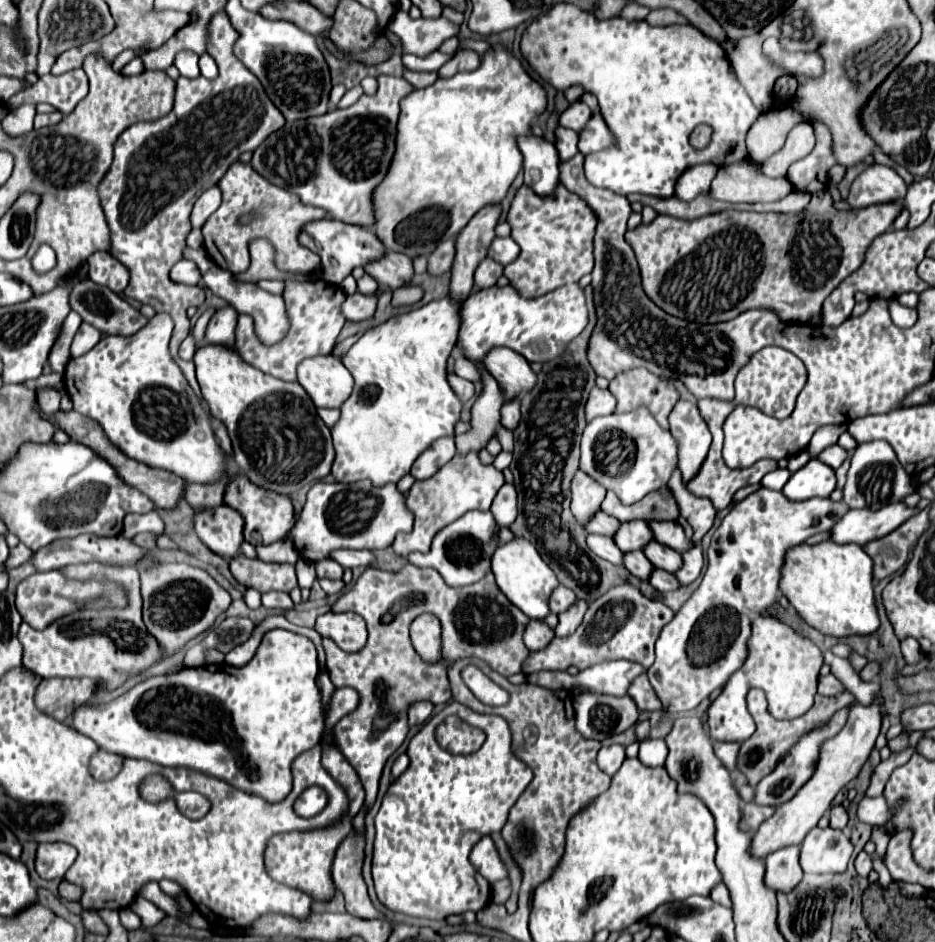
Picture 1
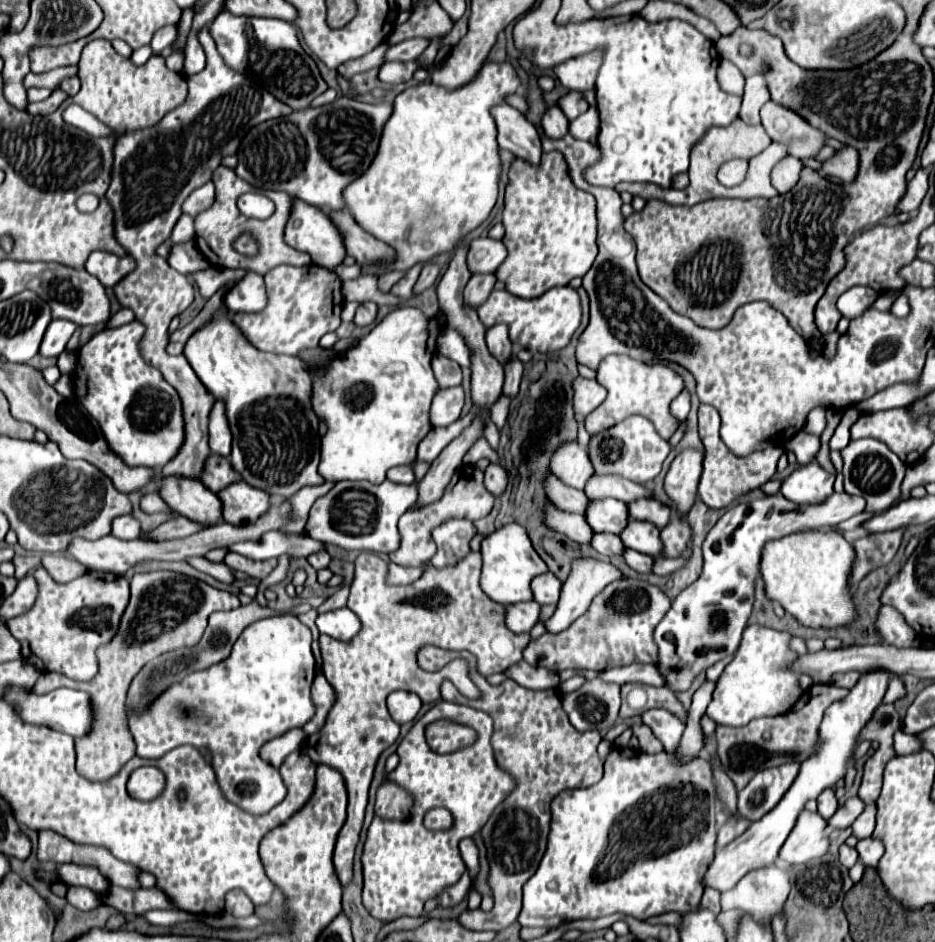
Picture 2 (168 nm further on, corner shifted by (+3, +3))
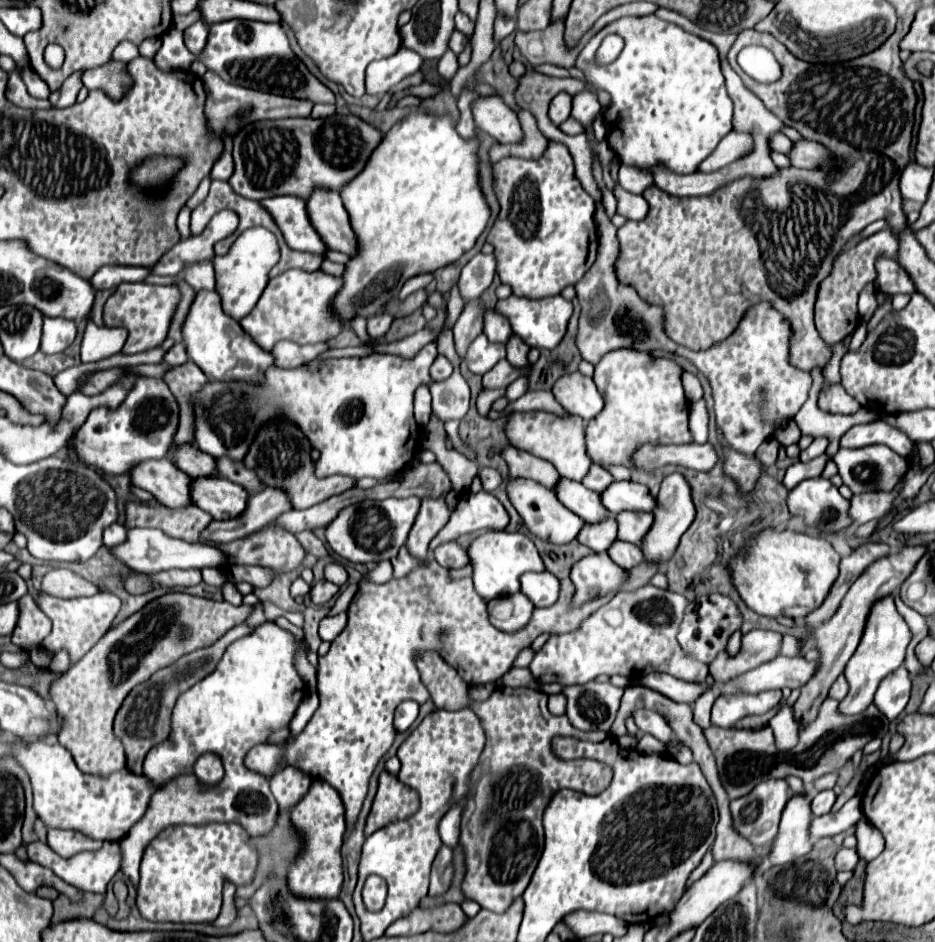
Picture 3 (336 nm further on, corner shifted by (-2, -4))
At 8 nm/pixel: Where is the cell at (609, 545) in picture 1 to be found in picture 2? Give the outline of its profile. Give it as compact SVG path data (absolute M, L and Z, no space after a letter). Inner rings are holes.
M551 505L549 509L545 509L545 523L547 523L547 527L551 531L563 533L569 539L573 539L575 543L589 543L591 541L591 533L593 531L587 525L583 515L561 511L555 505Z

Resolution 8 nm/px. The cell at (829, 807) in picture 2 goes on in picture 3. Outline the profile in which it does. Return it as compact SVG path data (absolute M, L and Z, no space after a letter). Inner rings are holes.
M832 790L818 792L818 794L814 796L814 800L812 800L812 812L814 812L814 816L824 816L824 814L828 814L828 812L832 810L834 802L836 802L836 794L834 794Z

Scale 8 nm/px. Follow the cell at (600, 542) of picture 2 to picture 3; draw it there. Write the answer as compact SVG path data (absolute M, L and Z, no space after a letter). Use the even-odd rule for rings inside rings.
M608 516L600 524L584 524L584 528L578 534L578 542L592 548L594 552L608 552L612 546L612 540L616 540L616 516Z

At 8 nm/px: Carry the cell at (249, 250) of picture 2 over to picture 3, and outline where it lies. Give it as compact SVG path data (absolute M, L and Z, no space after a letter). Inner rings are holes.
M266 228L244 230L226 256L216 256L216 260L224 260L222 264L214 264L214 270L216 270L216 290L222 298L222 308L228 316L240 320L248 316L248 312L252 312L252 308L256 306L268 284L268 270L278 262L278 258L280 248L276 236Z

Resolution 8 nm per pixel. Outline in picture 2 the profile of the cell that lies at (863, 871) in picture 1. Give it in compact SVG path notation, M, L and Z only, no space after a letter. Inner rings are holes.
M841 845L839 847L839 861L845 865L845 867L853 867L855 861L857 861L857 851L853 847L847 847L847 845Z

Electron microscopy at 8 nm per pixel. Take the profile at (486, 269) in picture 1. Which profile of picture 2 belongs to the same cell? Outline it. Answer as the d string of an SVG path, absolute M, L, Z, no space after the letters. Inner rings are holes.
M473 275L463 291L463 299L467 303L467 307L477 309L479 305L483 305L487 301L487 297L491 295L495 285L495 277L489 275Z

